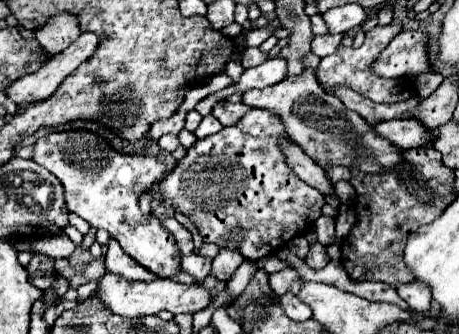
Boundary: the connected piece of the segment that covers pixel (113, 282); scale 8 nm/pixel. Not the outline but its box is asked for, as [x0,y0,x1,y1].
[93,274,211,318]

